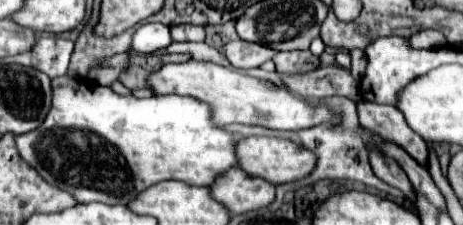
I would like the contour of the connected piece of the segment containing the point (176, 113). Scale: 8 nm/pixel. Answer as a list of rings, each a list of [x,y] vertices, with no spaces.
[[[70,75],[52,81],[52,107],[42,127],[26,135],[16,135],[18,153],[42,179],[74,195],[78,203],[100,201],[108,205],[126,205],[136,193],[166,179],[208,187],[220,173],[236,167],[236,141],[234,135],[210,121],[210,107],[198,99],[178,95],[136,99],[132,95],[118,95],[110,87],[102,87],[90,79]]]

